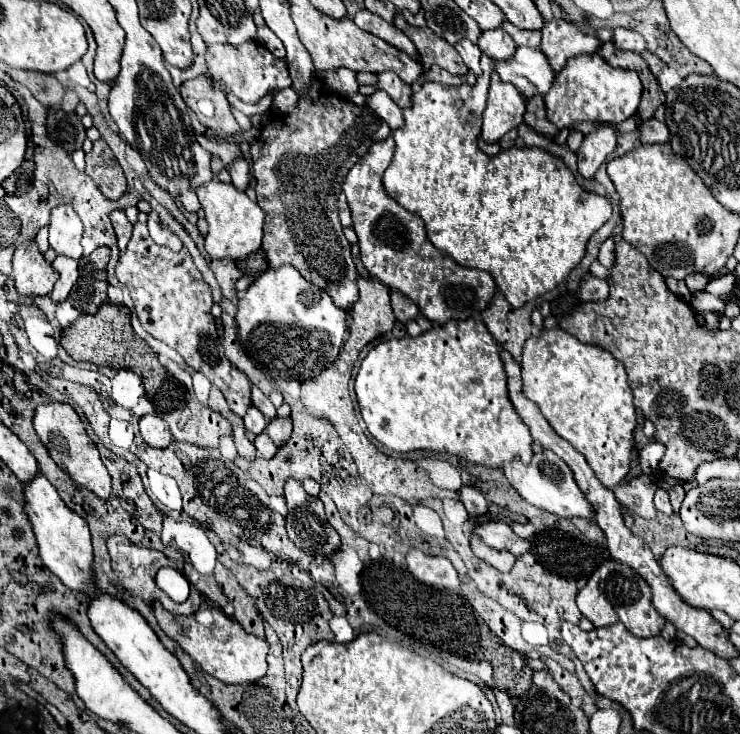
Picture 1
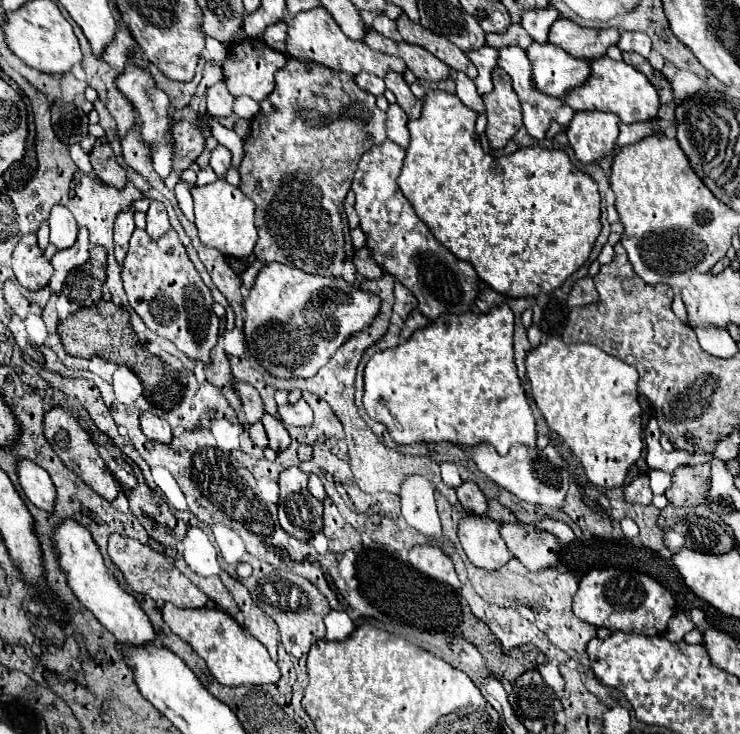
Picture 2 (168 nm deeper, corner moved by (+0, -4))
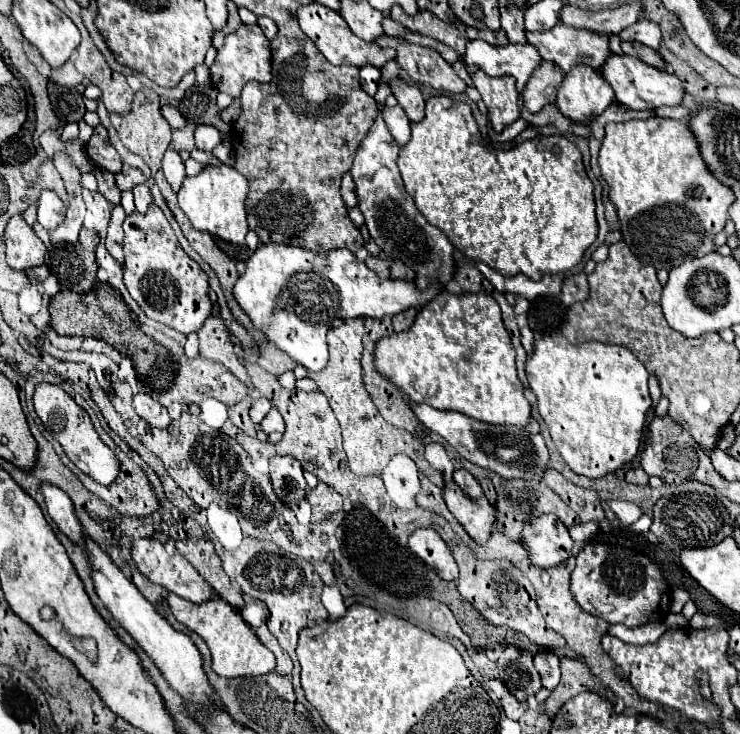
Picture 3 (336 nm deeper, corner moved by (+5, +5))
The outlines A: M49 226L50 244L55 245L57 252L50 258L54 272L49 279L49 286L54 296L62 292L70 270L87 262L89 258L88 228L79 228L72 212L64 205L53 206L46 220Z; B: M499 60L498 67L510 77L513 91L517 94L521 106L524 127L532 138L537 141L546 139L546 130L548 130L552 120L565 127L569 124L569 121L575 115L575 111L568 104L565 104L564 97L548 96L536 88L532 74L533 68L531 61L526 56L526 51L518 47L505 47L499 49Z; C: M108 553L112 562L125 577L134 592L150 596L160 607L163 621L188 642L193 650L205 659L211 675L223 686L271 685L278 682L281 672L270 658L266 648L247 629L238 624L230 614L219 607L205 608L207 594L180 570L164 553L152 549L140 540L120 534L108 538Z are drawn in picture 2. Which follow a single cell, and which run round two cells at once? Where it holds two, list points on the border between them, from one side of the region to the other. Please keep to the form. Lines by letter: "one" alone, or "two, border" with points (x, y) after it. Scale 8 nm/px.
A: two, border (79, 228), (76, 239), (70, 246), (57, 249)
B: one
C: two, border (160, 607), (166, 602), (173, 603), (179, 607), (204, 607)

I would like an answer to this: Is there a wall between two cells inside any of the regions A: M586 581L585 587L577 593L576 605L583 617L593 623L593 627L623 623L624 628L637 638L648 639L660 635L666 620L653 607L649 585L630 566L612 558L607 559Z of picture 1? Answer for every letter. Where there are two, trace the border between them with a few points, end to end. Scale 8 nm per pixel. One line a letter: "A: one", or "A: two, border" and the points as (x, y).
A: one

